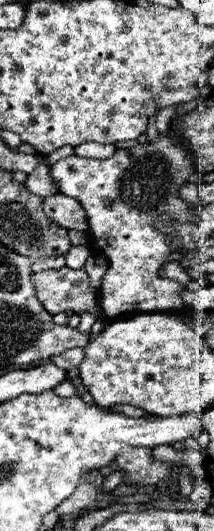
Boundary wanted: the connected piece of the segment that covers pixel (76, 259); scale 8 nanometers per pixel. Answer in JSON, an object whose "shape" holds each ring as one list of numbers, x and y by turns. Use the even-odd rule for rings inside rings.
{"shape":[[80,244,80,246,72,246,66,254,66,266,70,268,82,268,84,262,88,260,90,256,90,248,86,244]]}

